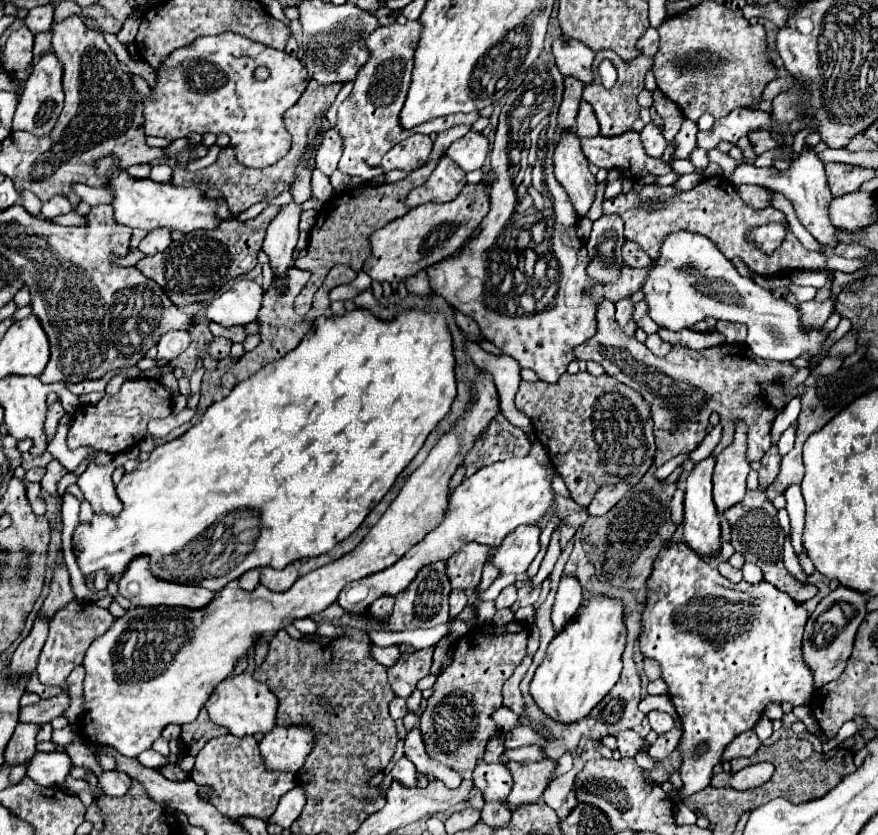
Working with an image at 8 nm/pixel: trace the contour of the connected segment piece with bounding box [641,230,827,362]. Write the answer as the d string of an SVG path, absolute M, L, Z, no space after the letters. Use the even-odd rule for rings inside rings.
M677 230L665 238L659 258L651 262L651 270L641 284L641 292L645 294L649 318L673 332L691 328L705 318L747 324L747 344L759 358L783 362L799 358L801 352L815 356L827 336L819 328L805 332L799 326L799 310L795 306L773 298L771 290L741 276L733 262L727 260L713 242L705 240L703 234L693 234L689 230Z

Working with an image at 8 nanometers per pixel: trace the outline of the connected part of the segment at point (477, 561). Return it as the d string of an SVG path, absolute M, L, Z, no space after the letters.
M467 542L447 562L447 574L451 586L461 590L475 588L481 580L481 572L487 558L489 558L489 546L481 546L479 542Z

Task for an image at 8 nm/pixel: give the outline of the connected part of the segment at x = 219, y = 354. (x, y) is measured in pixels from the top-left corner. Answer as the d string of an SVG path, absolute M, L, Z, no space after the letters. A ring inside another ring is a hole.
M217 336L217 338L213 338L211 342L207 342L205 352L207 352L211 358L215 358L215 360L219 362L219 360L223 360L223 358L229 356L229 348L231 348L231 344L233 344L231 340Z

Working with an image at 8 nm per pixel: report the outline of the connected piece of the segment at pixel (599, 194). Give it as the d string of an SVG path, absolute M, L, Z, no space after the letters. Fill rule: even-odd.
M605 181L597 184L595 200L590 208L590 211L587 212L585 218L588 218L592 222L603 216L602 214L602 202L604 199L605 193Z

